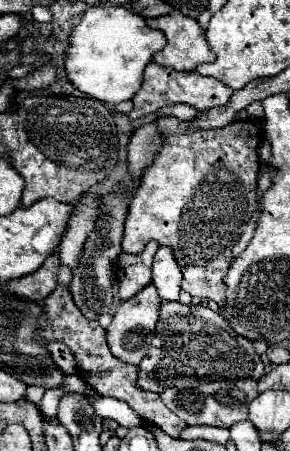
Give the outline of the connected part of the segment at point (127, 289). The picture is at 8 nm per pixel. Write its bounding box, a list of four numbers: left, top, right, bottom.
[117,242,159,300]

